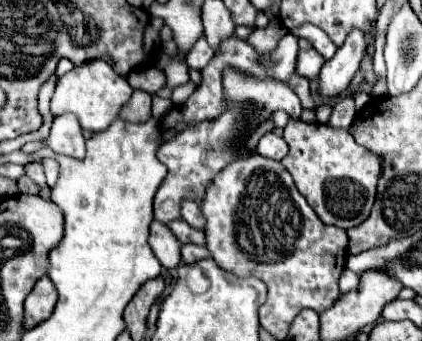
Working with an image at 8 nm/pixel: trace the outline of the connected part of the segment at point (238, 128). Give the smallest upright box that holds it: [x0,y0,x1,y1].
[153,71,303,223]

